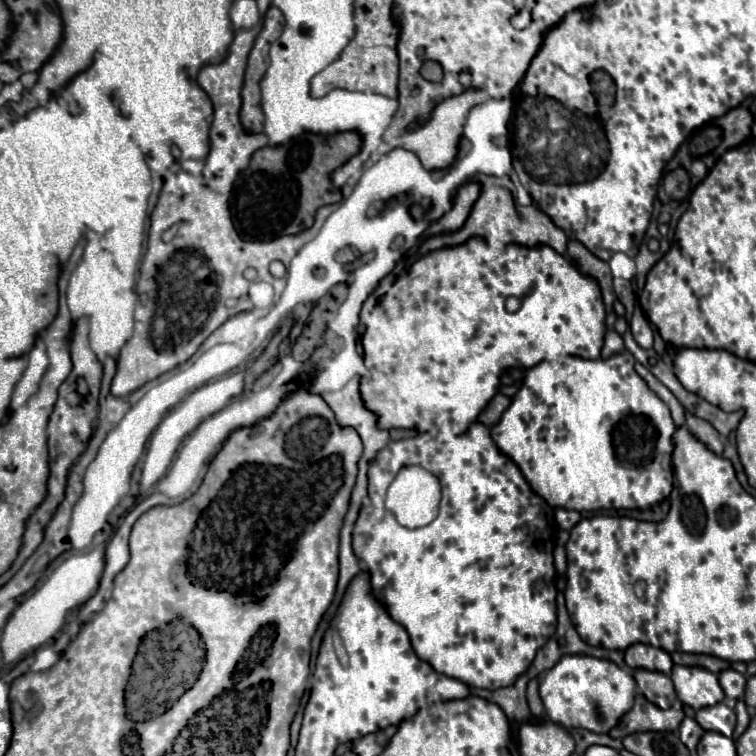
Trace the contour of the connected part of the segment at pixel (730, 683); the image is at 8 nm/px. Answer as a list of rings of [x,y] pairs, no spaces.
[[[728,668],[728,672],[720,672],[720,674],[718,674],[718,680],[720,680],[720,686],[722,686],[722,690],[724,690],[724,694],[726,694],[728,698],[740,700],[740,698],[744,696],[746,678],[744,678],[740,672]]]

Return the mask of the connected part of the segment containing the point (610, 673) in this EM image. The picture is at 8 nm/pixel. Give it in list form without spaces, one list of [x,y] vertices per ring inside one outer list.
[[[579,654],[564,656],[540,680],[540,698],[544,702],[550,720],[564,724],[564,728],[586,728],[590,732],[610,732],[620,720],[620,716],[628,712],[628,708],[632,708],[634,690],[636,690],[636,682],[632,680],[632,676],[626,670],[618,668],[614,662]]]

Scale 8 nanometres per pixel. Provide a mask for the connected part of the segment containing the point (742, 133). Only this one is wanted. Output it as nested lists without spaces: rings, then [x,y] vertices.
[[[732,108],[716,120],[716,126],[722,128],[722,146],[734,148],[750,136],[752,114],[746,108]]]

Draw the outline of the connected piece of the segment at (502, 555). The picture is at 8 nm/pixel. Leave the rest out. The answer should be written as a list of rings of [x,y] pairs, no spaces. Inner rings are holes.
[[[474,422],[464,434],[454,434],[454,432],[442,432],[442,435],[460,435],[450,436],[450,438],[436,438],[428,432],[412,436],[412,438],[404,438],[404,440],[390,440],[386,448],[382,448],[376,458],[370,464],[368,470],[368,496],[370,496],[370,504],[364,506],[360,510],[360,516],[354,524],[354,532],[352,532],[352,548],[358,560],[362,560],[370,572],[370,582],[372,582],[372,592],[374,598],[386,608],[386,612],[390,614],[390,618],[394,622],[398,622],[400,626],[406,628],[412,648],[414,652],[426,660],[428,664],[432,664],[432,668],[440,674],[446,674],[450,678],[456,678],[460,682],[464,682],[466,686],[472,688],[486,688],[486,690],[498,690],[498,688],[506,688],[512,686],[516,682],[518,676],[522,676],[528,666],[532,664],[536,652],[540,646],[544,646],[548,642],[548,638],[552,636],[552,632],[556,632],[556,566],[554,566],[554,546],[556,546],[556,536],[558,536],[558,524],[554,518],[554,508],[550,504],[546,504],[546,500],[540,500],[540,496],[536,496],[530,488],[528,482],[524,480],[522,472],[516,468],[516,464],[512,464],[512,460],[508,460],[508,456],[500,454],[500,450],[496,448],[496,444],[492,444],[490,438],[490,428]],[[408,464],[418,464],[422,468],[426,468],[428,472],[432,472],[440,484],[442,484],[442,502],[440,502],[440,514],[436,516],[434,522],[430,522],[424,528],[416,528],[416,530],[408,530],[404,526],[400,526],[396,522],[396,518],[384,508],[384,494],[388,484],[394,480],[394,476],[398,474],[398,470],[402,466]]]

